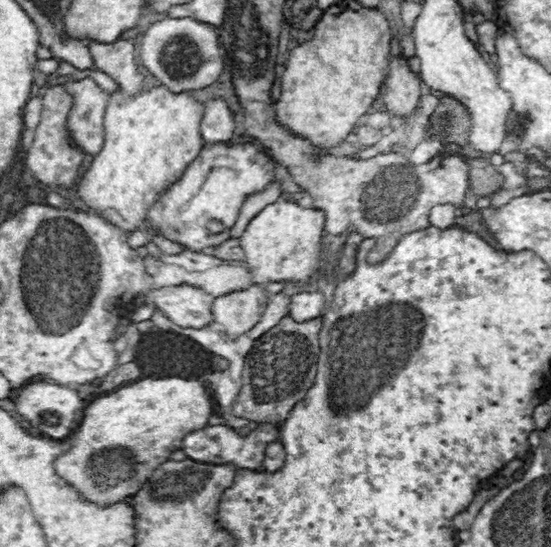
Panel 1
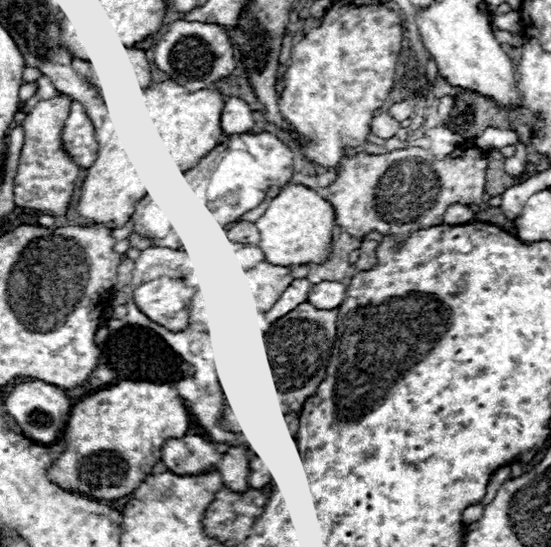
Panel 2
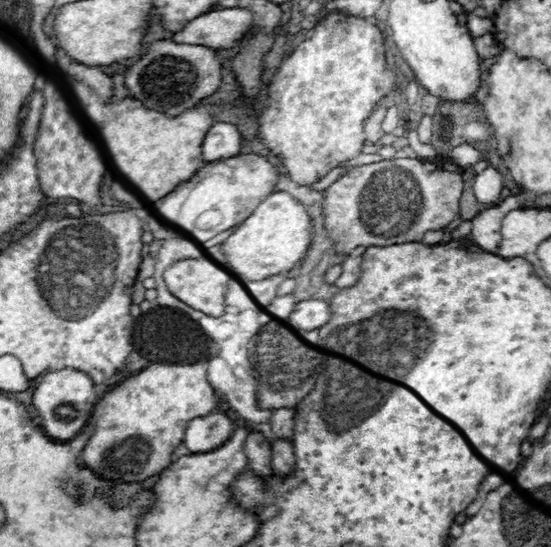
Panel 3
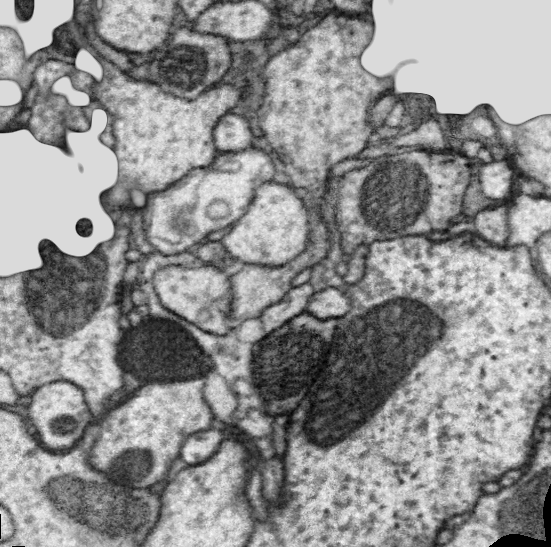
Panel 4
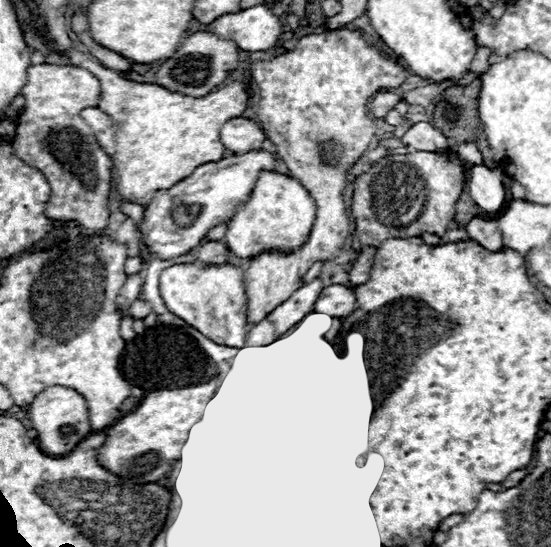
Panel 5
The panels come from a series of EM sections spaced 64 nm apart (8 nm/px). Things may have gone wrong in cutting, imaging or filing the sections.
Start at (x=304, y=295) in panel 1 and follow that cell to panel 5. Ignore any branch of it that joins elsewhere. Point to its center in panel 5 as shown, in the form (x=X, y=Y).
(x=333, y=301)

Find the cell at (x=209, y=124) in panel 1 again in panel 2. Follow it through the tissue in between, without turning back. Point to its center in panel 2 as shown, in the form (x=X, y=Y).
(x=238, y=117)

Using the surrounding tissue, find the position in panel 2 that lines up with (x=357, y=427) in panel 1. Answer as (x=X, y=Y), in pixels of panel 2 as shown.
(x=368, y=421)

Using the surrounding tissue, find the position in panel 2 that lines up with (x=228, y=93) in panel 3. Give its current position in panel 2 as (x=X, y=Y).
(x=243, y=72)

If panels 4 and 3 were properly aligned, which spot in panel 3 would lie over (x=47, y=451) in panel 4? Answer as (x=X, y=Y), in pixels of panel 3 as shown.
(x=49, y=441)

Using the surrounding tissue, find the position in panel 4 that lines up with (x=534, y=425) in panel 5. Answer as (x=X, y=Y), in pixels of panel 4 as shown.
(x=532, y=424)

